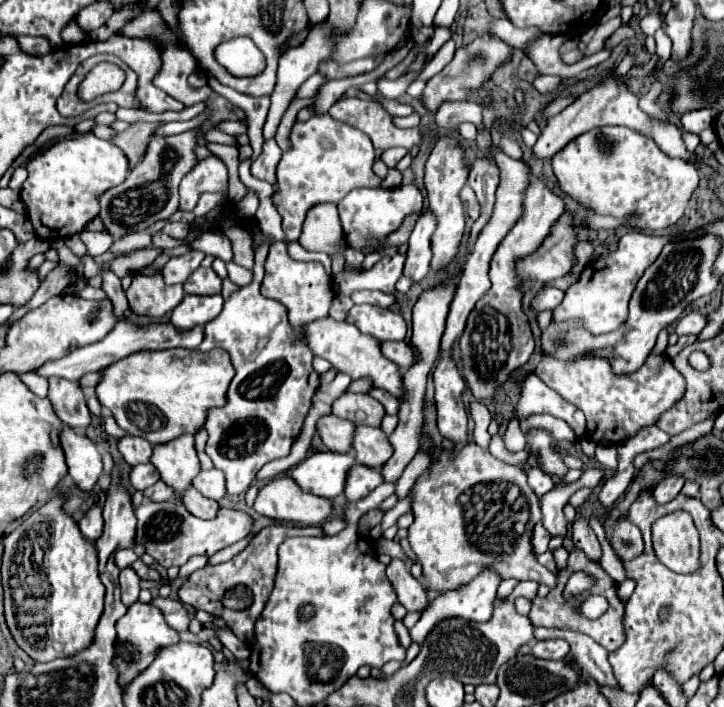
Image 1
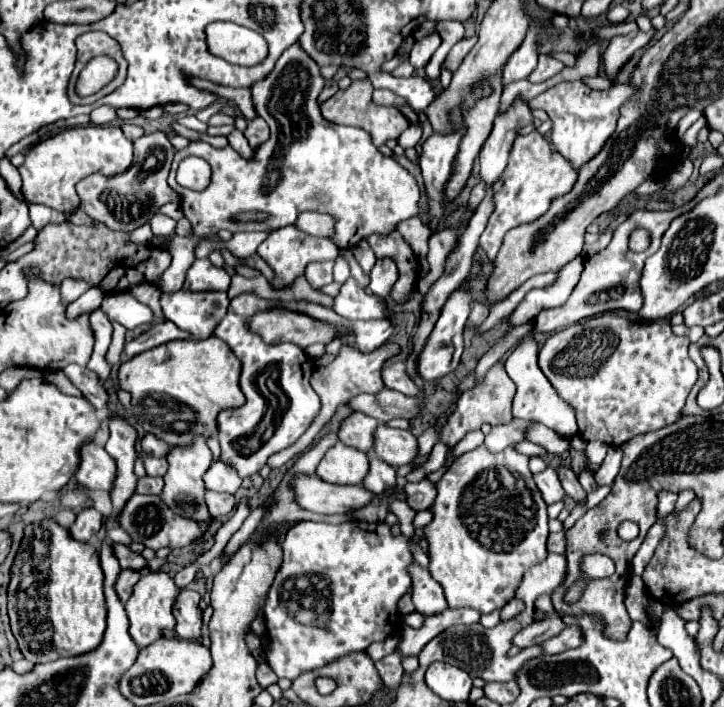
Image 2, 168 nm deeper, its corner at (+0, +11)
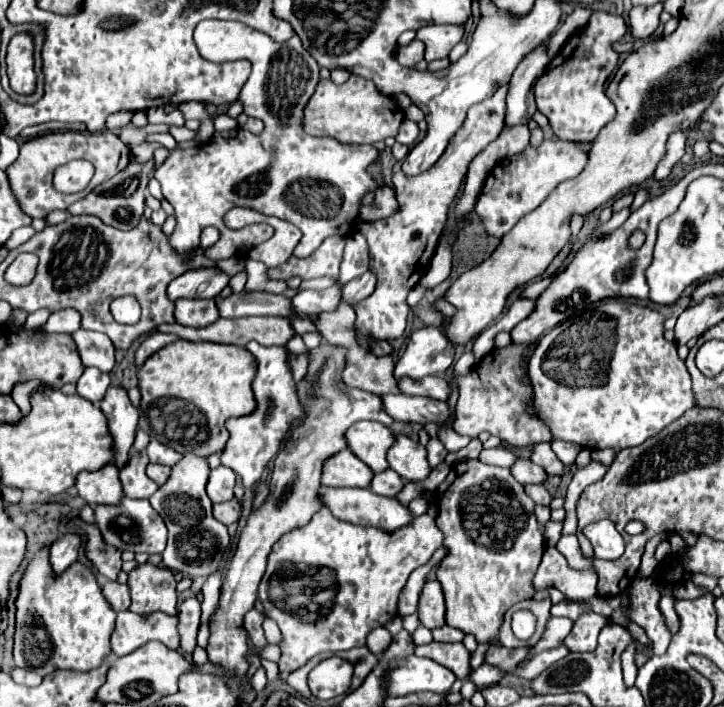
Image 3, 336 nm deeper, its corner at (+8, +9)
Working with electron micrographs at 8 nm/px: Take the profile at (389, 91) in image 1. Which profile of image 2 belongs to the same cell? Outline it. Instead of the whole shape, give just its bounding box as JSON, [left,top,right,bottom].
[410,32,440,70]

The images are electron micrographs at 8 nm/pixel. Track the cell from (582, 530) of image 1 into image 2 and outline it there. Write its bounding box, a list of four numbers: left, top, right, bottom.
[558,468,586,504]

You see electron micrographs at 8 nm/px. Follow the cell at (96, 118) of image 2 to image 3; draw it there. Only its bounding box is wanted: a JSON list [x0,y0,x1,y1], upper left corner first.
[106,112,134,130]

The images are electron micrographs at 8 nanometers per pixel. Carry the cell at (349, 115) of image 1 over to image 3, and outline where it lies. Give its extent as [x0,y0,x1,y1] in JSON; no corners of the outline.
[302,74,404,144]

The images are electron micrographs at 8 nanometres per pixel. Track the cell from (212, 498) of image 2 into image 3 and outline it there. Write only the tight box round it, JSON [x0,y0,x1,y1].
[214,498,242,526]

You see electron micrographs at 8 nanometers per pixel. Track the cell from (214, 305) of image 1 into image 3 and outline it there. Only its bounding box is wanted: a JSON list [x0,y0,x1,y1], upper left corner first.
[174,300,220,328]

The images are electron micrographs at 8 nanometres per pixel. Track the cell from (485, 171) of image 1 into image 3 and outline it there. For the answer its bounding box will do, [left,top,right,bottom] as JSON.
[506,42,550,124]

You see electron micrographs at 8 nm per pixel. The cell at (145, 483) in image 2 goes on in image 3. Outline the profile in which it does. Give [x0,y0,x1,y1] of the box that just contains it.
[120,450,158,498]

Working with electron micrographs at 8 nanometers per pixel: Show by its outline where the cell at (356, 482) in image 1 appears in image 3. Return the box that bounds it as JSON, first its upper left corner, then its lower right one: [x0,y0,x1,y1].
[370,470,404,498]

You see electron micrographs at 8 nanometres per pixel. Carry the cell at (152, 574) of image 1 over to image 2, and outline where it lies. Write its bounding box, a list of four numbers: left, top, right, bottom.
[112,544,146,570]

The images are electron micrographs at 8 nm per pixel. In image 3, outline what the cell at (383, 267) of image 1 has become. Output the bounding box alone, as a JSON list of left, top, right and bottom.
[342,272,376,306]

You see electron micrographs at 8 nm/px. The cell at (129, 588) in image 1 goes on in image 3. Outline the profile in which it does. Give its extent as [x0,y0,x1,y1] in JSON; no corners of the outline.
[102,582,130,612]

